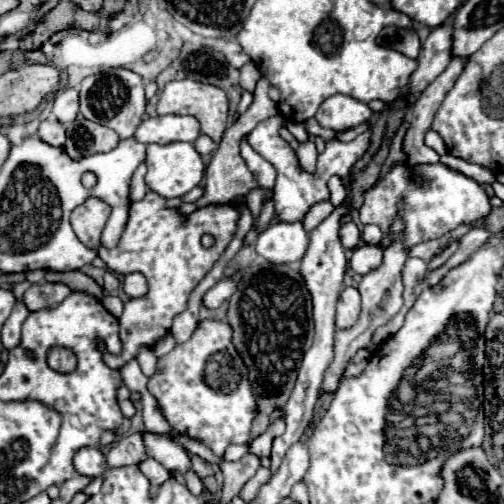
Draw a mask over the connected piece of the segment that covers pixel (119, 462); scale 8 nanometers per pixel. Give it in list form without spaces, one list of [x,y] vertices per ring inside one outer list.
[[[132,434],[122,438],[118,444],[112,446],[106,460],[108,460],[108,466],[130,466],[130,464],[140,464],[142,460],[146,460],[142,436]]]

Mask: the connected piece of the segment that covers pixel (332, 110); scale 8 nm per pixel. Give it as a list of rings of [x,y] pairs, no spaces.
[[[334,94],[322,102],[314,118],[322,128],[330,128],[338,132],[338,130],[368,122],[370,116],[372,116],[372,110],[364,102],[358,102],[344,94]]]

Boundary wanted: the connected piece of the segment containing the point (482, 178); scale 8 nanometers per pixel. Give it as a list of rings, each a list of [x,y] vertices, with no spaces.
[[[444,154],[444,156],[440,158],[440,162],[444,162],[446,166],[450,166],[450,168],[462,172],[462,174],[466,174],[468,178],[472,178],[472,180],[476,180],[476,182],[480,182],[480,184],[484,184],[484,182],[486,182],[486,184],[492,184],[492,182],[494,182],[494,174],[492,174],[488,168],[482,168],[482,166],[472,164],[472,162],[468,162],[468,160],[462,160],[462,158]]]

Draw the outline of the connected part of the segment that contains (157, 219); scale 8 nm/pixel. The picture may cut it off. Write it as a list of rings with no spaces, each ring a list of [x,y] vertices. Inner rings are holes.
[[[148,192],[144,200],[134,202],[130,206],[130,218],[124,228],[124,234],[120,242],[110,250],[100,246],[100,232],[106,220],[108,220],[108,206],[96,198],[90,198],[86,204],[76,208],[70,218],[72,228],[80,238],[80,242],[90,248],[96,248],[98,256],[108,264],[112,272],[118,274],[142,272],[150,286],[150,292],[144,298],[132,298],[130,302],[126,302],[124,312],[118,318],[120,340],[124,342],[124,350],[118,356],[112,356],[112,368],[118,370],[138,354],[140,346],[146,344],[154,346],[162,336],[170,332],[174,316],[186,310],[190,292],[210,272],[210,268],[216,264],[216,260],[232,240],[238,222],[238,210],[230,204],[206,206],[190,214],[188,220],[184,222],[176,210],[166,208],[166,200],[160,194]],[[204,234],[210,234],[214,238],[214,244],[210,248],[202,246]],[[146,322],[154,322],[154,326],[150,324],[150,332]]]

